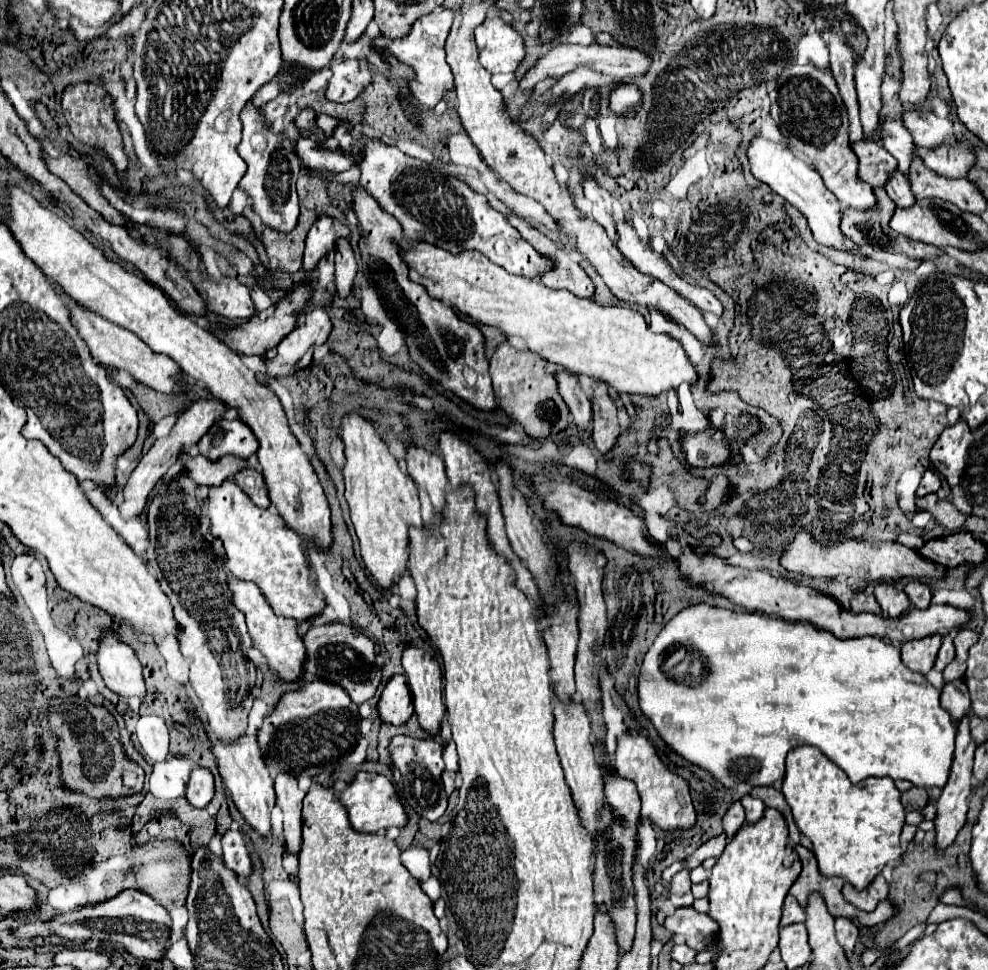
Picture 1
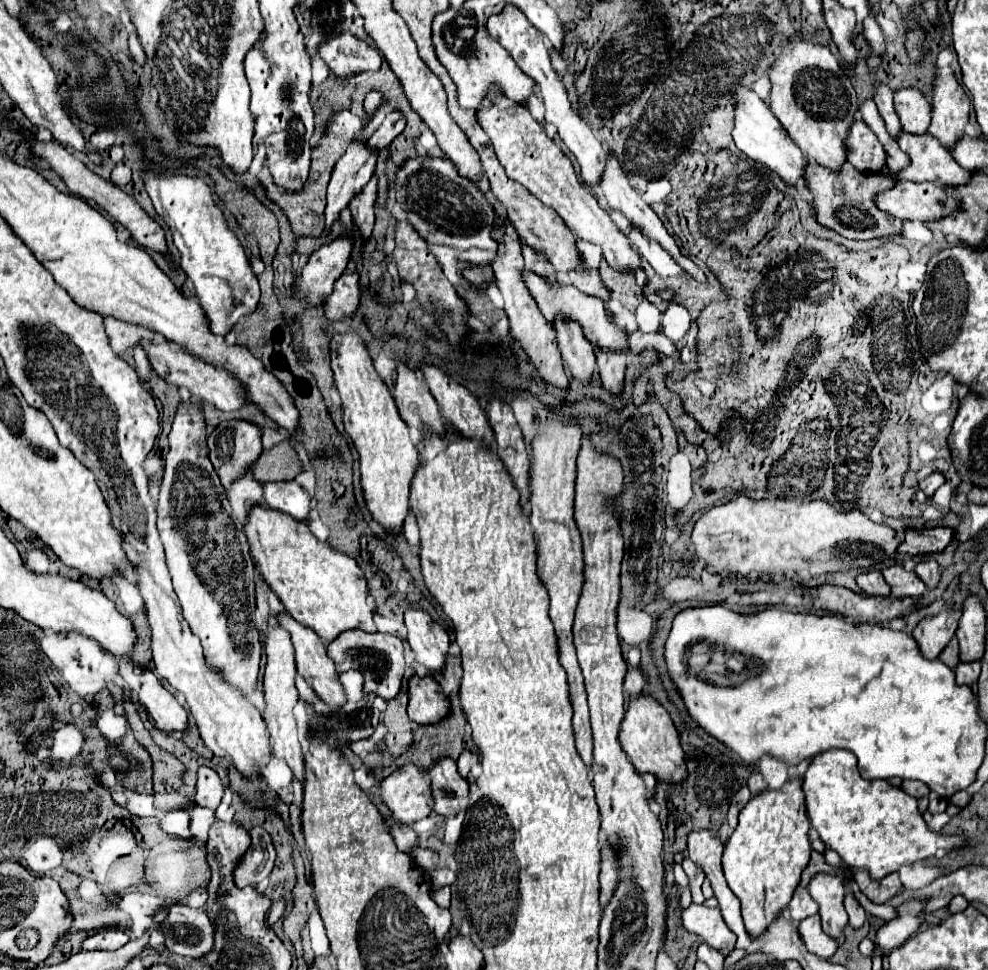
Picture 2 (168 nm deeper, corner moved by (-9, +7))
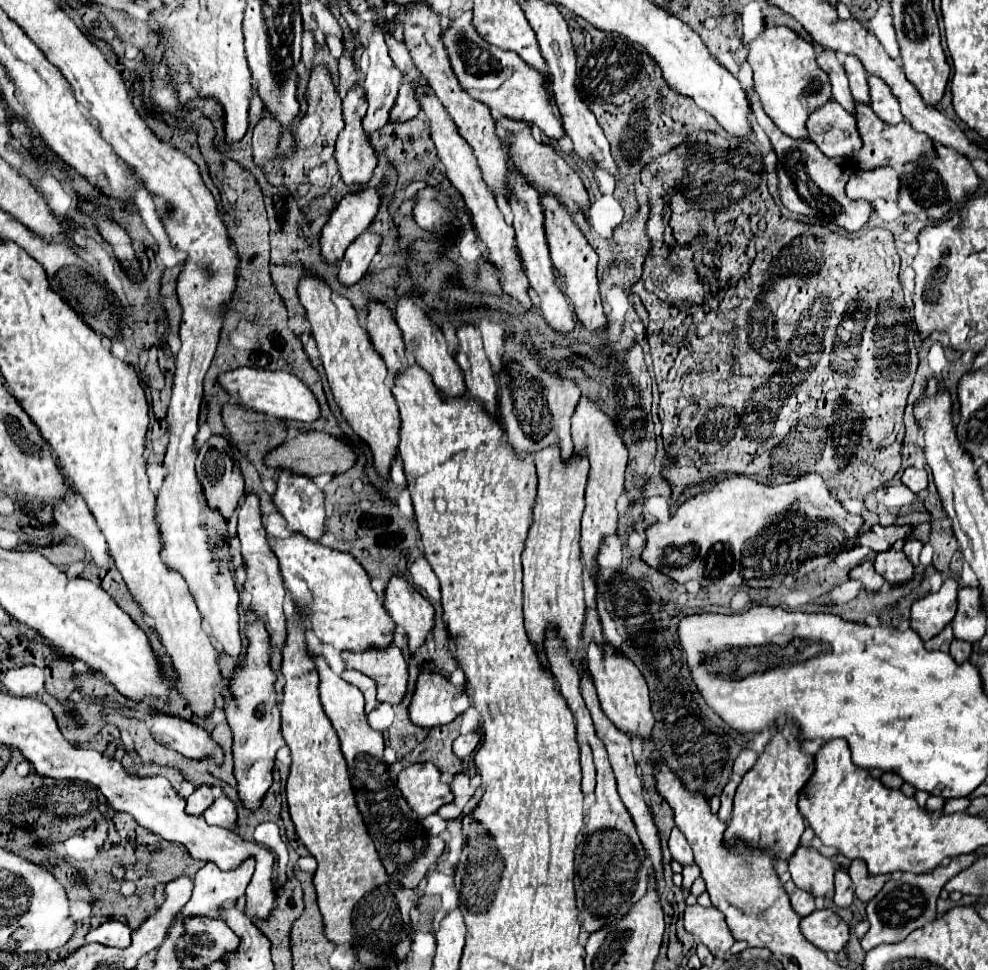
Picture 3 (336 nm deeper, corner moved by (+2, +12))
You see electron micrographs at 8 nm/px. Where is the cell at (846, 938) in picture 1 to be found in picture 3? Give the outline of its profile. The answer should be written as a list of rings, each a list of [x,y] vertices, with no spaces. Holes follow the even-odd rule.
[[[836,872],[836,882],[834,882],[834,904],[838,908],[848,908],[854,900],[854,888],[852,888],[852,880],[848,878],[846,872]]]

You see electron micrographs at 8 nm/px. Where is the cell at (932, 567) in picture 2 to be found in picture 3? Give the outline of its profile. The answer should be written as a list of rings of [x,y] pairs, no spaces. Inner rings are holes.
[[[908,538],[908,540],[906,540],[906,544],[904,544],[904,554],[906,554],[906,558],[908,558],[914,566],[918,566],[920,550],[922,550],[922,542],[912,540],[912,538]]]

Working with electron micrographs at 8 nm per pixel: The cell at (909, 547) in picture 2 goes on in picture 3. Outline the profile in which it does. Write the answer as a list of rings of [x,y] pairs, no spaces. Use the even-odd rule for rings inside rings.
[[[872,526],[872,530],[868,530],[866,534],[860,536],[860,544],[862,546],[870,546],[874,552],[884,552],[888,548],[892,548],[892,544],[896,540],[904,540],[912,534],[914,526]]]

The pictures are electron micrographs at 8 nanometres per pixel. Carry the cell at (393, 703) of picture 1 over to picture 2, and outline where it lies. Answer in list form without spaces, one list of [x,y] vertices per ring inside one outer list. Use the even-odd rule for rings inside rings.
[[[411,677],[409,681],[409,719],[415,723],[439,723],[451,711],[449,697],[433,677]]]

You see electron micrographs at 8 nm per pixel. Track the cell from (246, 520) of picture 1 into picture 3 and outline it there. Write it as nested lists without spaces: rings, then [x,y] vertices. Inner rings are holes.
[[[292,534],[290,538],[268,538],[278,558],[284,586],[292,596],[296,610],[304,616],[314,634],[336,650],[362,652],[366,648],[384,648],[392,642],[394,622],[378,602],[366,570],[348,552],[332,550],[320,542]]]

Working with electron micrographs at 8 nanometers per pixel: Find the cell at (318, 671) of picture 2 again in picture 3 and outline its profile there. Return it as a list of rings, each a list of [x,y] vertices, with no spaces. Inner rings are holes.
[[[312,654],[312,662],[320,678],[318,690],[320,690],[322,708],[340,738],[340,748],[348,762],[352,788],[356,790],[356,802],[370,830],[370,836],[376,844],[380,860],[384,862],[384,868],[394,882],[402,882],[406,888],[416,888],[416,884],[426,876],[426,872],[436,866],[436,858],[442,854],[444,842],[430,840],[430,856],[428,856],[428,842],[424,838],[424,830],[418,824],[416,814],[404,802],[404,798],[396,794],[396,780],[388,776],[388,766],[382,760],[384,738],[380,732],[372,730],[366,722],[362,692],[356,686],[344,682],[338,674],[334,674],[322,656]]]

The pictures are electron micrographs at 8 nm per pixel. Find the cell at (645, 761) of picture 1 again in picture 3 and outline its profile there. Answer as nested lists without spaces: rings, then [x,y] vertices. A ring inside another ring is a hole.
[[[608,642],[604,644],[590,644],[588,648],[588,670],[594,676],[594,686],[598,690],[600,708],[608,716],[608,720],[624,734],[638,736],[642,740],[650,740],[654,714],[650,708],[648,686],[640,670],[626,658],[622,658]]]

